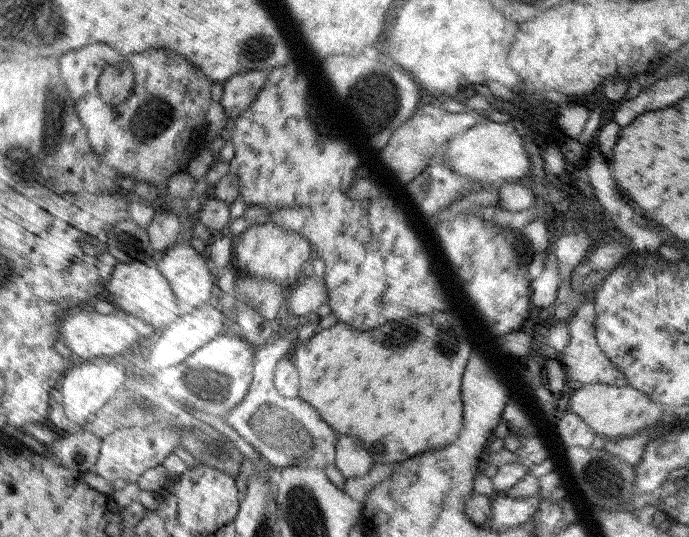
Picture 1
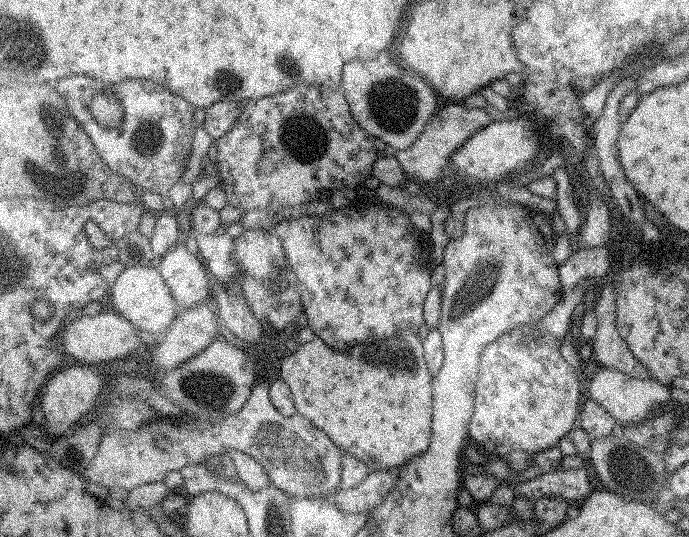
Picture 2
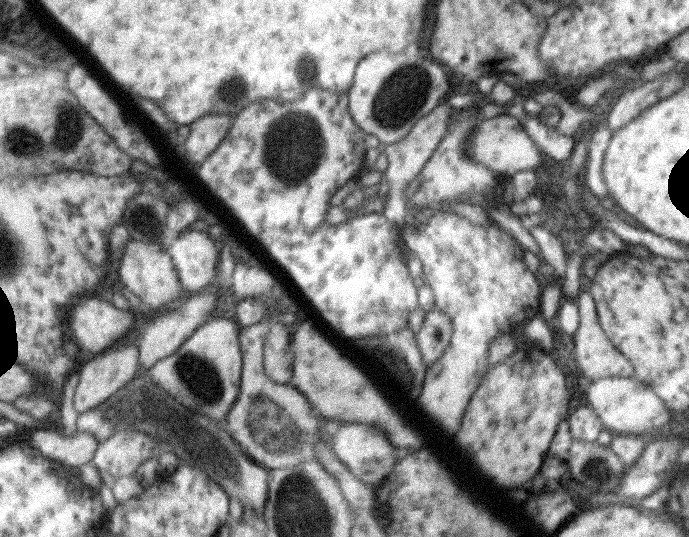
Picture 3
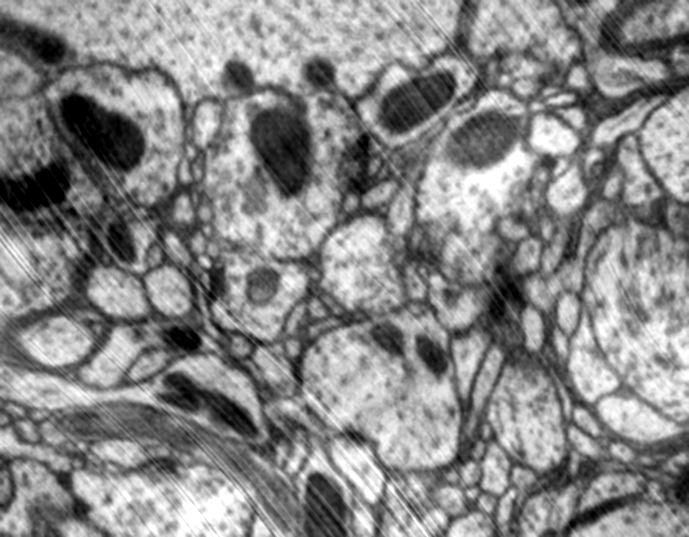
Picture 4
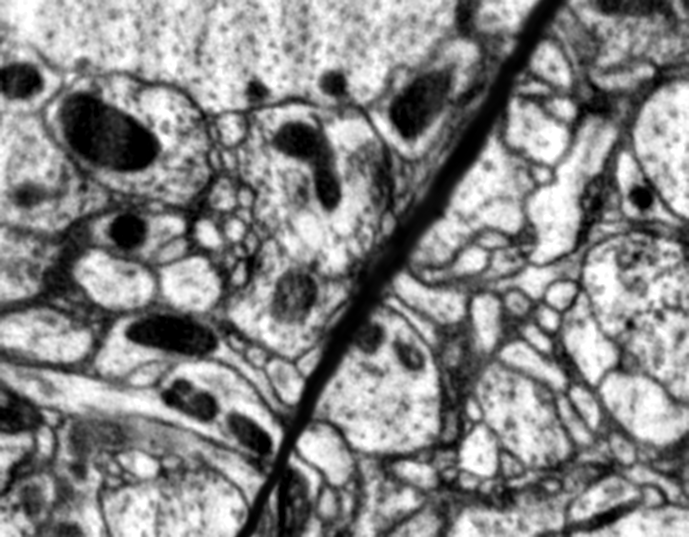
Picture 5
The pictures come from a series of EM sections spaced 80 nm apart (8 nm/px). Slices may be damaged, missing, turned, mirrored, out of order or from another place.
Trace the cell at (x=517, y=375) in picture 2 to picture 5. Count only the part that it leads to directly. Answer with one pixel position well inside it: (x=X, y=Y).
(x=521, y=411)

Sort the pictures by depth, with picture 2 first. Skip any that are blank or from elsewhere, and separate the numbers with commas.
2, 1, 3, 4, 5

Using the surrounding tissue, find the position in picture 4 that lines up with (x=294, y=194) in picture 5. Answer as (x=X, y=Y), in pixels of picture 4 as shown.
(x=253, y=201)

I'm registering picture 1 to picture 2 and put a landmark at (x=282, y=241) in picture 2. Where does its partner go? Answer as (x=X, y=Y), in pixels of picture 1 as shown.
(x=304, y=230)

